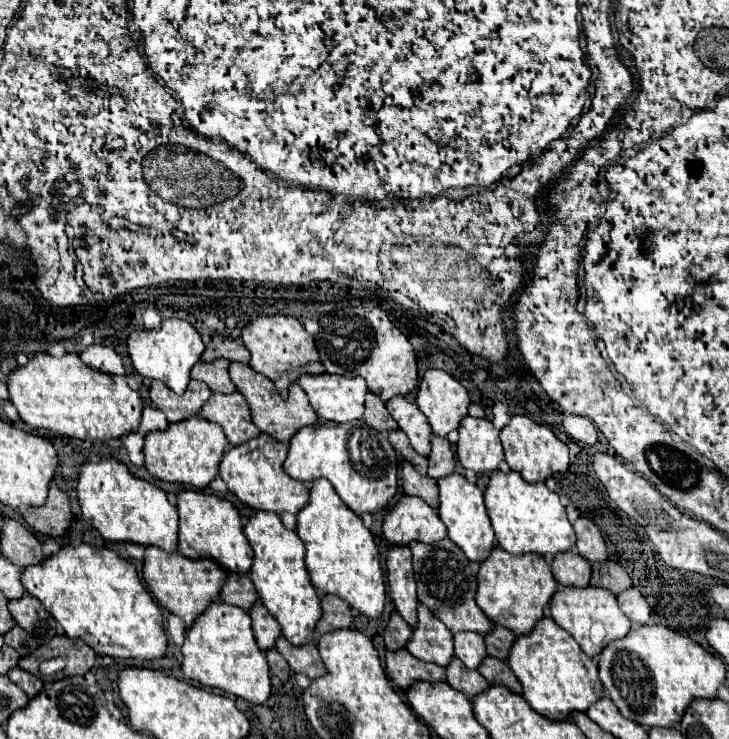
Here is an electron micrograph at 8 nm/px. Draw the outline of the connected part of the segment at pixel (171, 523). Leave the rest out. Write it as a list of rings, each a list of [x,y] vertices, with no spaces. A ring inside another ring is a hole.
[[[106,458],[98,464],[82,464],[78,478],[78,502],[82,506],[84,520],[92,524],[104,540],[158,546],[166,552],[176,552],[178,510],[168,502],[164,490],[132,476],[124,464],[112,458]]]

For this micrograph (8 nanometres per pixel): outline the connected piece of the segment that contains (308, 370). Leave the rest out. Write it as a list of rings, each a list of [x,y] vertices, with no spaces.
[[[260,316],[242,330],[242,342],[250,350],[250,366],[270,378],[282,396],[288,396],[288,386],[302,374],[324,374],[314,338],[304,330],[302,322],[292,316]]]

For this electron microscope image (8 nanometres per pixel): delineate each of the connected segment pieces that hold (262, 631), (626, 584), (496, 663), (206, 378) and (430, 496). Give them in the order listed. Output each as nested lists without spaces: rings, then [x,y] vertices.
[[[254,604],[250,610],[250,618],[252,618],[252,630],[256,634],[258,646],[266,652],[268,648],[274,648],[276,640],[280,638],[280,624],[276,622],[276,618],[262,606],[262,604]]]
[[[612,560],[602,562],[602,564],[600,562],[592,564],[592,580],[590,580],[590,584],[596,586],[596,588],[606,588],[616,596],[620,592],[632,588],[632,580],[630,580],[628,572],[620,564],[616,564]]]
[[[488,656],[484,660],[484,664],[478,668],[478,672],[488,680],[488,684],[500,684],[500,686],[510,688],[514,694],[522,694],[522,686],[518,682],[518,678],[510,670],[510,666],[504,664],[502,660]]]
[[[214,360],[212,364],[200,362],[192,368],[192,378],[206,382],[212,392],[232,394],[236,390],[236,386],[232,384],[232,380],[228,376],[228,366],[230,366],[228,360]]]
[[[410,462],[402,464],[402,488],[406,494],[410,496],[418,496],[422,498],[426,504],[430,504],[430,508],[438,508],[440,506],[440,498],[438,498],[438,488],[436,488],[436,480],[428,478],[428,476],[420,476]]]

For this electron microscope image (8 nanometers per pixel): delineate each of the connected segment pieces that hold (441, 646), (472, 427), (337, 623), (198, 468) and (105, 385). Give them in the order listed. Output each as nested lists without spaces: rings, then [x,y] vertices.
[[[424,604],[418,606],[418,626],[412,632],[412,640],[406,650],[418,660],[448,666],[454,658],[454,636]]]
[[[466,416],[460,424],[458,440],[458,460],[466,470],[472,470],[476,476],[484,472],[496,472],[504,460],[502,444],[498,430],[486,418]]]
[[[328,594],[328,596],[322,598],[322,610],[324,610],[324,616],[318,622],[314,636],[322,636],[322,634],[328,634],[328,632],[334,632],[334,630],[354,626],[352,624],[354,622],[352,608],[344,600]]]
[[[192,416],[180,424],[170,424],[164,432],[150,432],[144,444],[146,470],[164,482],[186,484],[196,490],[204,490],[218,476],[218,466],[228,450],[228,438],[222,428],[200,416]]]
[[[34,354],[26,366],[20,366],[8,380],[10,400],[20,418],[36,428],[50,430],[56,436],[78,440],[112,440],[136,432],[142,418],[142,400],[124,376],[104,374],[86,366],[78,354],[54,358],[50,354]]]

